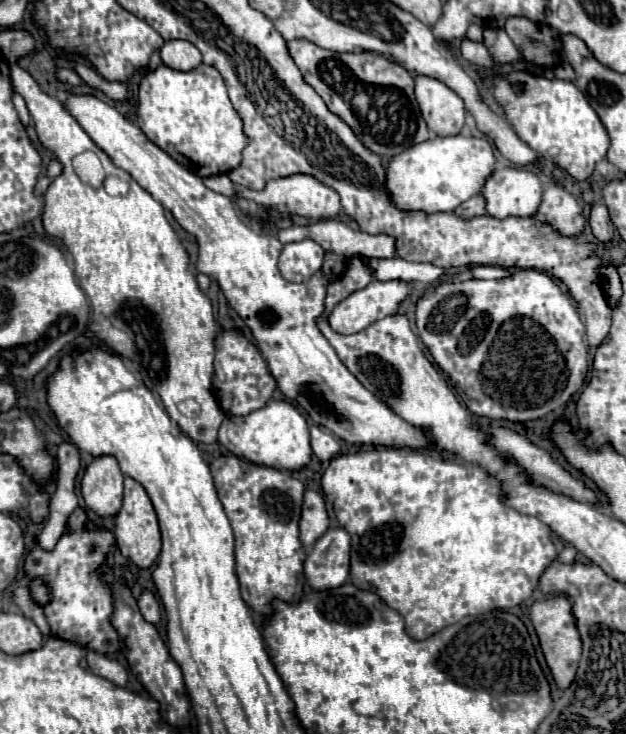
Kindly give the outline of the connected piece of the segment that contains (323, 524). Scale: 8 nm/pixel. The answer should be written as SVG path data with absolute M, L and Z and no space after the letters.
M307 490L303 502L303 514L299 522L301 542L305 548L311 548L319 536L323 536L329 528L329 516L325 510L325 502L319 492Z

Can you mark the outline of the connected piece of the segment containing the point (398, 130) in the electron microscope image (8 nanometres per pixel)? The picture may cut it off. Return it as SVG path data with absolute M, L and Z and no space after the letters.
M309 40L289 42L289 54L303 72L305 82L325 100L325 104L329 104L329 108L333 108L333 112L337 112L337 116L341 116L353 128L357 138L371 152L391 158L429 138L427 124L421 118L413 94L413 78L401 64L373 52L331 52Z

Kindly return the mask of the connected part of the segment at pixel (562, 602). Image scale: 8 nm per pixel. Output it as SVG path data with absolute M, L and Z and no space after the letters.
M551 596L547 600L539 600L531 606L531 622L539 636L545 660L547 660L547 664L555 676L555 682L561 690L565 690L573 682L577 664L581 658L581 636L579 636L571 606L573 606L573 602L567 596Z

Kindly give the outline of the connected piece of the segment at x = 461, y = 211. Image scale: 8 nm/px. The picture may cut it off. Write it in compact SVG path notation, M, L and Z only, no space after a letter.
M477 194L477 196L469 198L467 202L463 202L455 212L459 216L481 216L481 214L485 214L485 198Z

